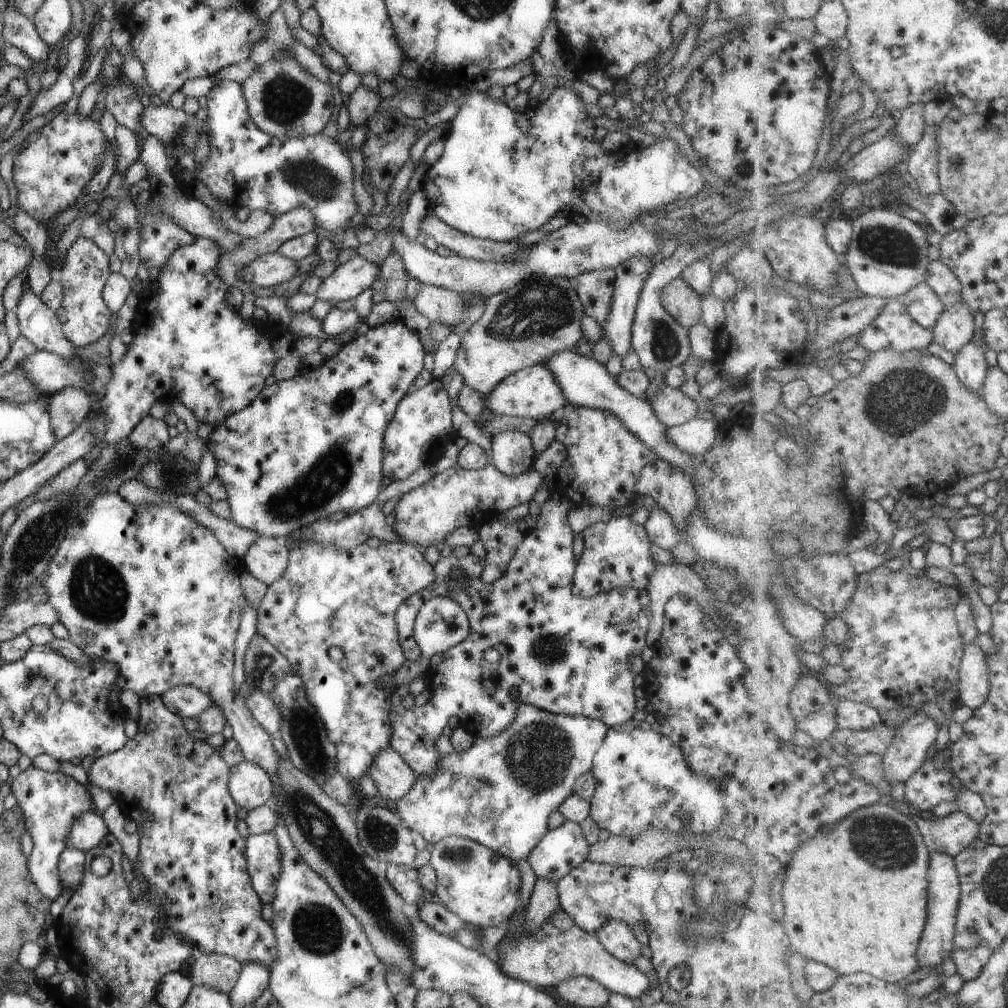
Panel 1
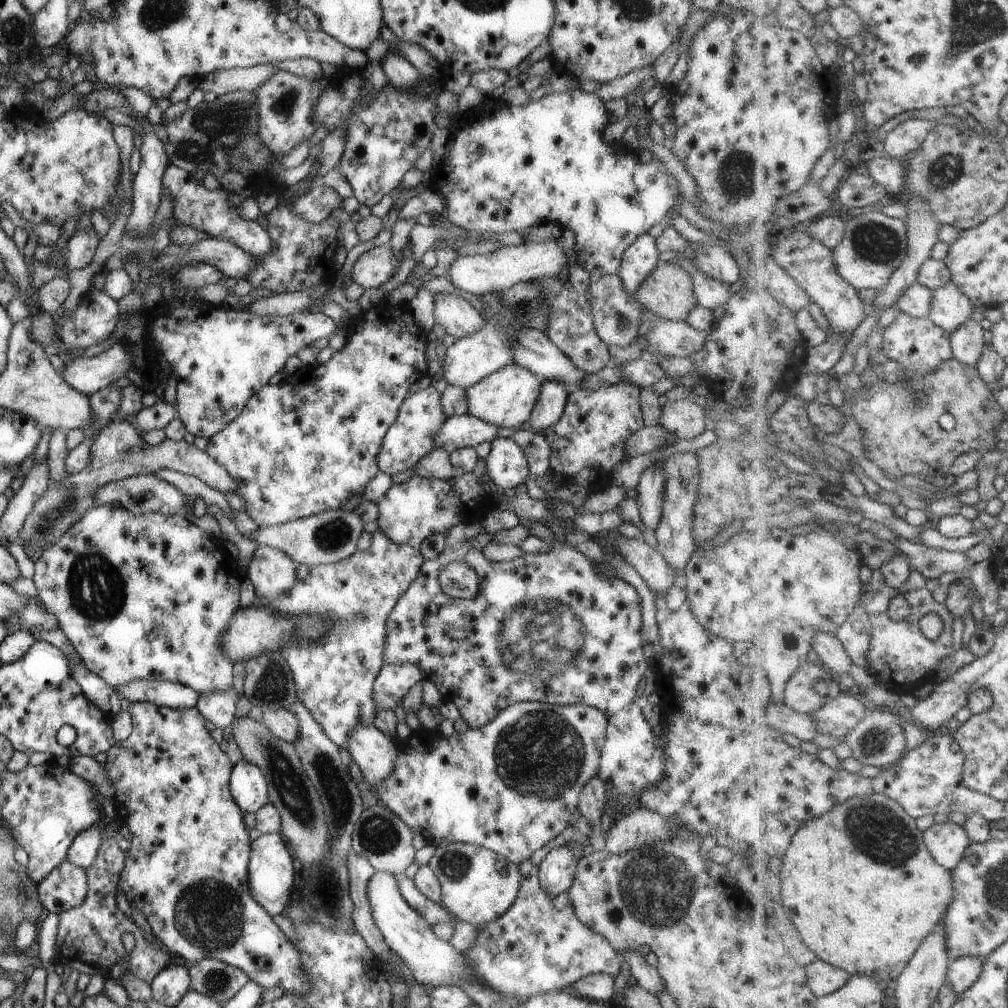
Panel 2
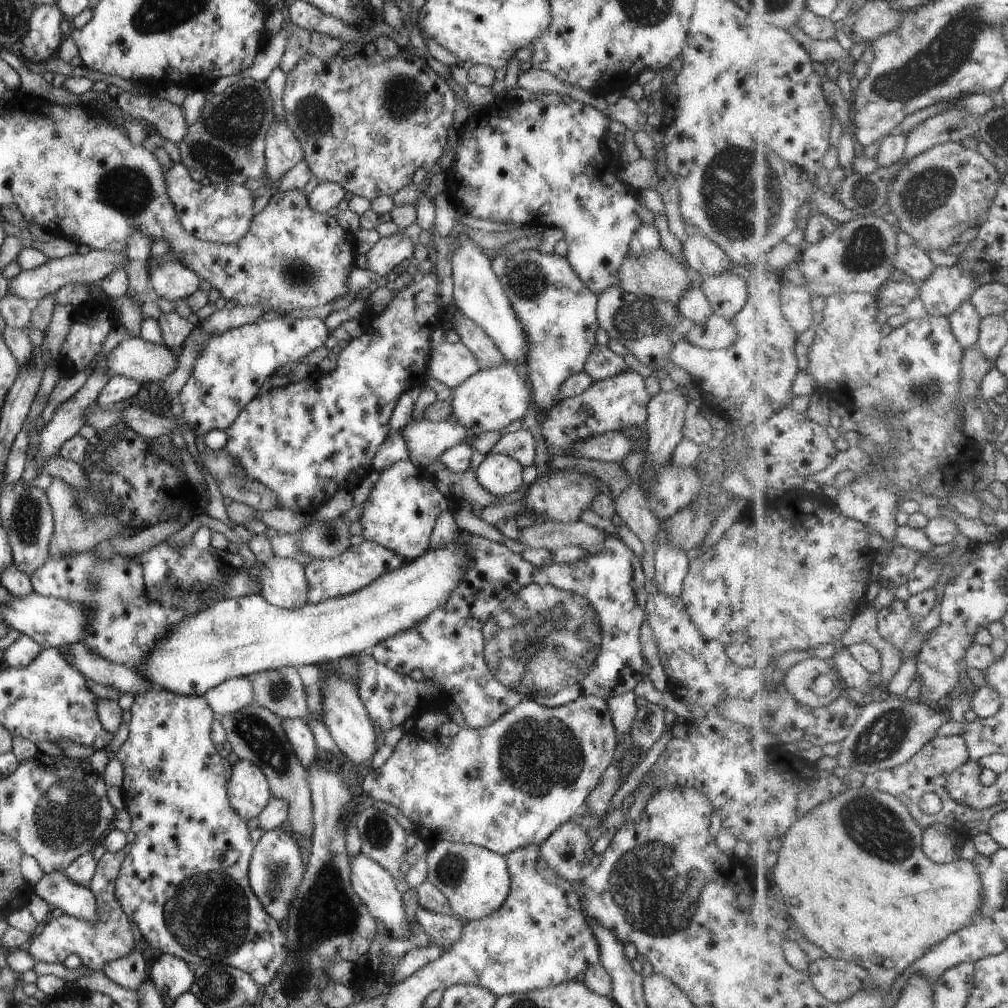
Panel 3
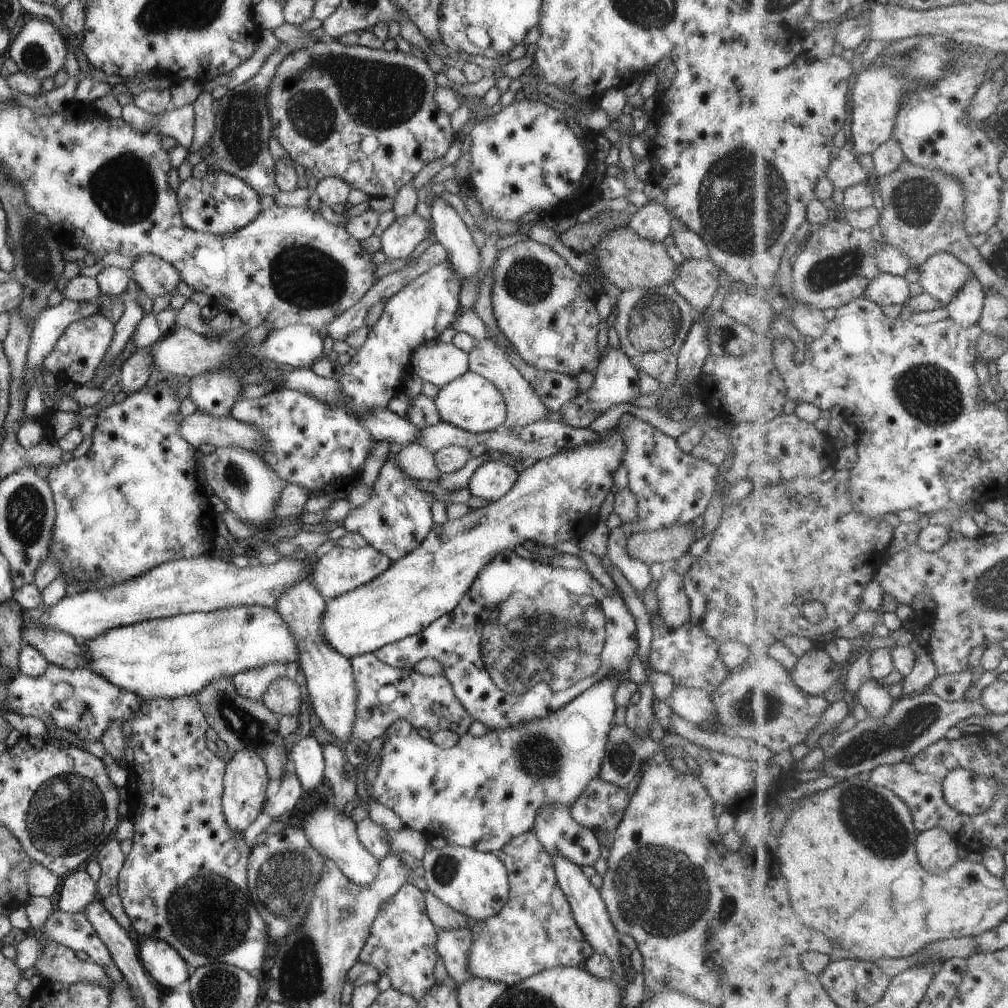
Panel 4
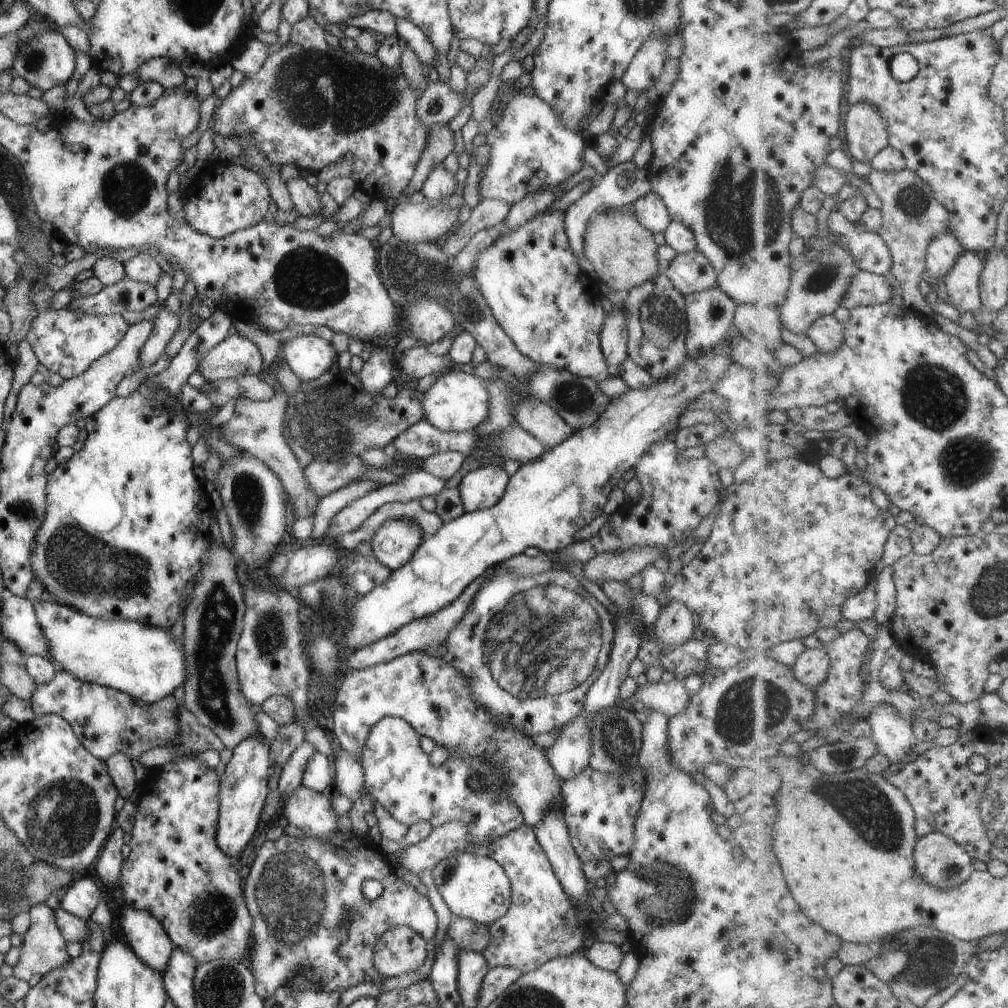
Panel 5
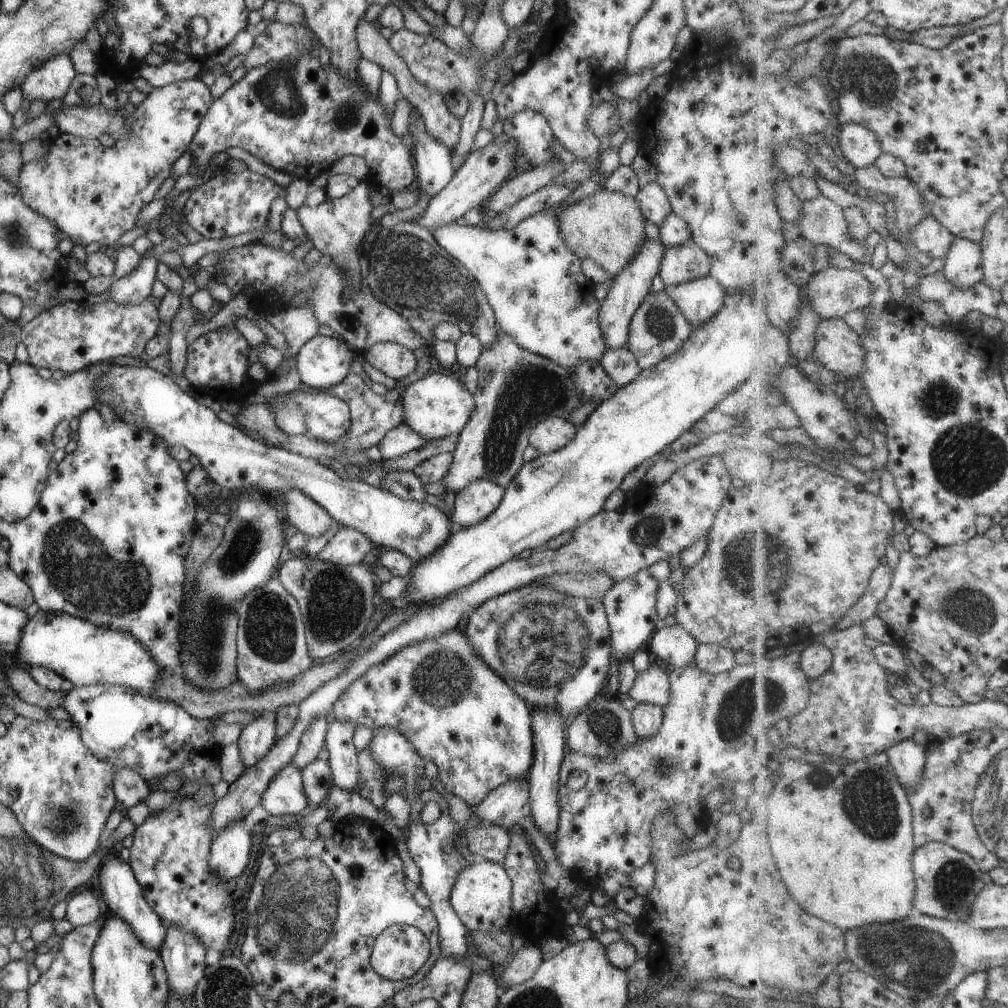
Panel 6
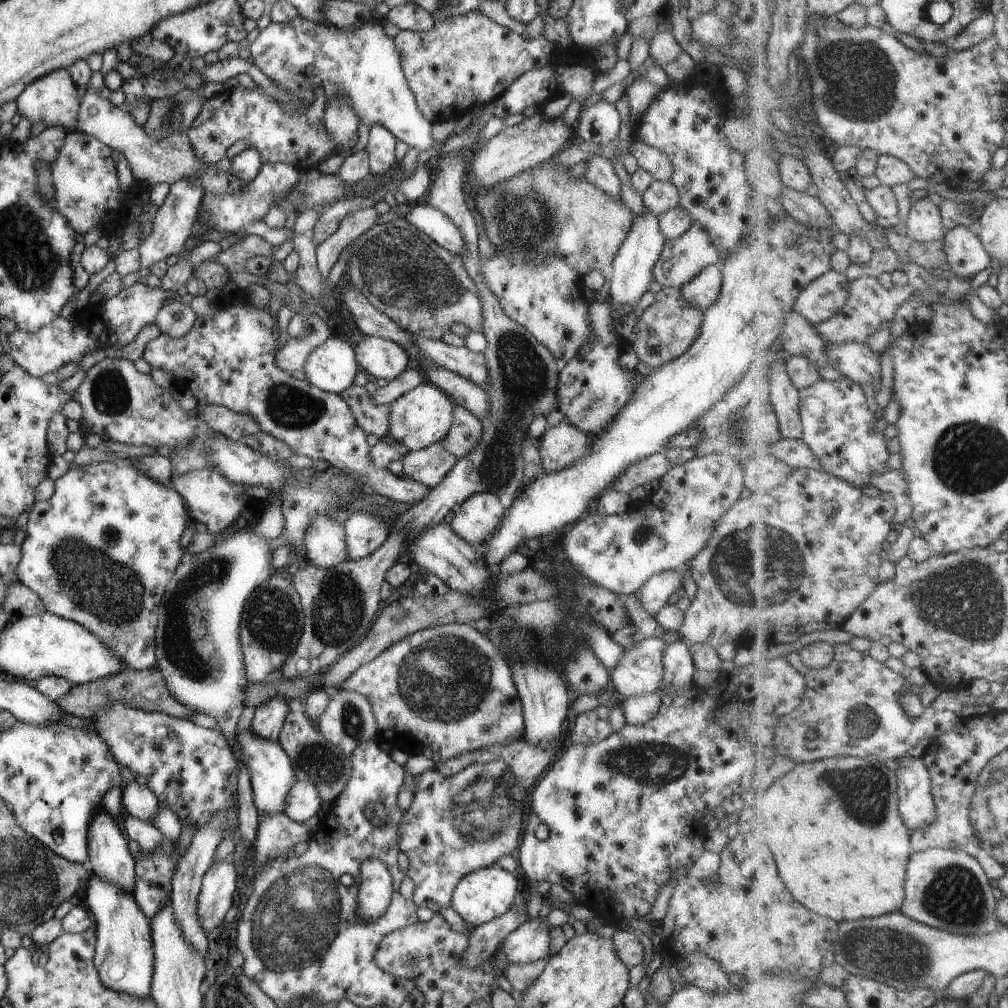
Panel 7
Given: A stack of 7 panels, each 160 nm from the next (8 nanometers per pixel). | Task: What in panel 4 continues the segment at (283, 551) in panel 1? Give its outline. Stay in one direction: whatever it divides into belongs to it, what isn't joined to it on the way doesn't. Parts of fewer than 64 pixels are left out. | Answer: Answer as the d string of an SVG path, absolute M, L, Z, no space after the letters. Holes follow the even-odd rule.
M301 579L278 596L273 608L283 619L289 632L296 641L298 650L297 665L305 676L305 686L308 698L312 704L313 713L332 736L347 744L355 716L355 697L357 696L350 660L326 643L320 629L325 599L317 589Z

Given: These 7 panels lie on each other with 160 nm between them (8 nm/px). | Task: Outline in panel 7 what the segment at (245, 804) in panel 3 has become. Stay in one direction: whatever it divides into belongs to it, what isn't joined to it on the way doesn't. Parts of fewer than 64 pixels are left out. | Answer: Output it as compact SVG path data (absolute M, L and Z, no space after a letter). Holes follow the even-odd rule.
M281 695L271 697L255 706L249 730L254 735L276 741L288 712L287 702ZM230 858L211 864L200 880L195 903L196 919L209 935L219 929L225 912L231 906L231 893L235 888L235 868Z

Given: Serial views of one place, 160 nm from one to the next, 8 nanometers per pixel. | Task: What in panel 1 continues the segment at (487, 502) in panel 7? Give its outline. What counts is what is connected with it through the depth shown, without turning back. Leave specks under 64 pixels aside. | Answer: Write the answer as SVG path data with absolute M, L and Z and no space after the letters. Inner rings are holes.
M503 431L490 438L492 465L505 476L514 477L532 466L534 450L528 434Z

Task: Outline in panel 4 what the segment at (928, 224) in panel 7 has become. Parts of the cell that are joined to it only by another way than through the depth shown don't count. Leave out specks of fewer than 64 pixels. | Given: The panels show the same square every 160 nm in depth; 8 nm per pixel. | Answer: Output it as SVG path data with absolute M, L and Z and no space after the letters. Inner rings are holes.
M950 252L931 255L917 270L918 282L924 289L923 292L940 302L942 308L951 302L955 293L964 285L964 282L967 282L967 279L977 277L967 263Z

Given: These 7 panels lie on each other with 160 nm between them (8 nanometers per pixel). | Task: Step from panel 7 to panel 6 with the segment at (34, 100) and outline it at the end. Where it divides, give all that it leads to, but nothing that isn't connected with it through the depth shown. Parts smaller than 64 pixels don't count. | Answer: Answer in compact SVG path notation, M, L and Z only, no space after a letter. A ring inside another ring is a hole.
M67 54L54 56L26 74L20 86L22 95L30 101L42 100L46 105L54 98L62 99L75 73Z

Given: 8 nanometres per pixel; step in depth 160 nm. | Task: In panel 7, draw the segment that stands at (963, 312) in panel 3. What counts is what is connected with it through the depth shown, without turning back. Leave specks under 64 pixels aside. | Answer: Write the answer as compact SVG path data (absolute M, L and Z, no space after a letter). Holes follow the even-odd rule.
M958 224L947 230L943 239L951 272L971 279L991 266L990 254L976 227Z

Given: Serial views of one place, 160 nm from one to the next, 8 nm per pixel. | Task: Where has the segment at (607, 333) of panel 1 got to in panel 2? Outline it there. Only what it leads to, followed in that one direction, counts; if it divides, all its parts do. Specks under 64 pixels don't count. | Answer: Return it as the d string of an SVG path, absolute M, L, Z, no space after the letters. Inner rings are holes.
M643 233L625 247L620 260L618 277L623 288L634 296L635 289L640 287L643 279L658 263L659 254L656 242L651 235Z

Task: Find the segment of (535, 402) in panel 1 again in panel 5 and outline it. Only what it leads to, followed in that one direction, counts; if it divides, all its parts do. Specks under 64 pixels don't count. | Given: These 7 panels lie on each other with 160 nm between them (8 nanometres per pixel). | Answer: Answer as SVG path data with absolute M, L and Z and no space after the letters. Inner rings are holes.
M458 367L439 375L422 394L423 420L440 431L470 431L488 413L488 393L481 384L481 378L462 372Z

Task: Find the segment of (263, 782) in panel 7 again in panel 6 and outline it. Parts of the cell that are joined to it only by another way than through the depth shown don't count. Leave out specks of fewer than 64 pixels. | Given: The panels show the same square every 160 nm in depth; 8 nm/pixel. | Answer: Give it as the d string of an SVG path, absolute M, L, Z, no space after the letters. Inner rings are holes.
M286 762L268 780L260 792L260 804L265 812L273 816L297 815L308 805L302 789L300 770L291 762Z

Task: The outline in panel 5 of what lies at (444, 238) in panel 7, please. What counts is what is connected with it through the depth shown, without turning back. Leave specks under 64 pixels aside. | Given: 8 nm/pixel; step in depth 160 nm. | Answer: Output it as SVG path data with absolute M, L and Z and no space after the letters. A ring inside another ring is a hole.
M547 208L510 233L497 237L476 254L472 274L495 320L523 356L537 365L567 371L598 383L610 376L599 344L599 333L606 315L600 305L602 293L599 282L577 265L564 231L564 214L565 211Z

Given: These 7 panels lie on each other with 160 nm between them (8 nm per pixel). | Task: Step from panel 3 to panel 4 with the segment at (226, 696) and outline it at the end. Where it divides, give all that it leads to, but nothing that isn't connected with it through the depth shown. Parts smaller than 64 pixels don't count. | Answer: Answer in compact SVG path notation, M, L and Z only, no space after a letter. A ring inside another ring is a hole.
M269 663L242 670L232 677L232 686L236 690L236 695L259 701L260 696L274 680L285 677L285 670L285 663Z

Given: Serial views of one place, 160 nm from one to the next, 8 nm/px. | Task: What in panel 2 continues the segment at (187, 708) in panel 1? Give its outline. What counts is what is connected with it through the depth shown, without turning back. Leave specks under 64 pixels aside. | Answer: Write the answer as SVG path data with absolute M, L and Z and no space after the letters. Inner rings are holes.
M133 680L114 688L119 697L129 702L146 701L156 706L187 710L196 706L198 693L195 690L171 681Z

